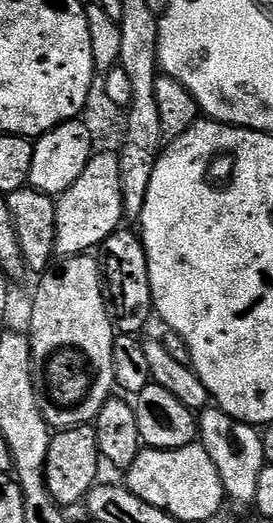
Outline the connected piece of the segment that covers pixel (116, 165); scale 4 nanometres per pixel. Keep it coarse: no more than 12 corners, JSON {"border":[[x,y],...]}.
{"border":[[115,153],[56,198],[56,253],[103,247],[125,221]]}

